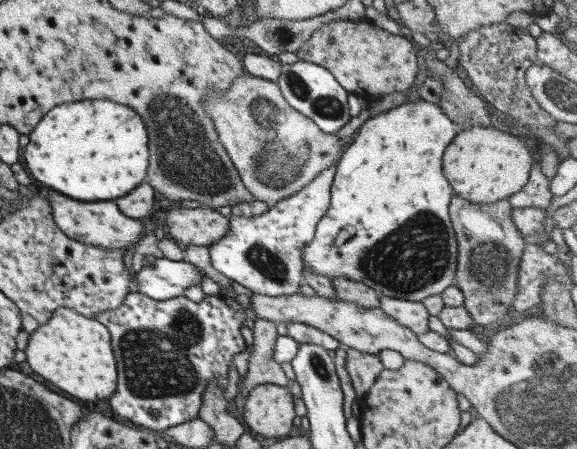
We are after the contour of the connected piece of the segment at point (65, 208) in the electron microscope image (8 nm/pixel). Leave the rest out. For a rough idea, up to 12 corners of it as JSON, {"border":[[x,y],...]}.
{"border":[[50,191],[68,237],[128,251],[145,235],[114,201],[72,201]]}

